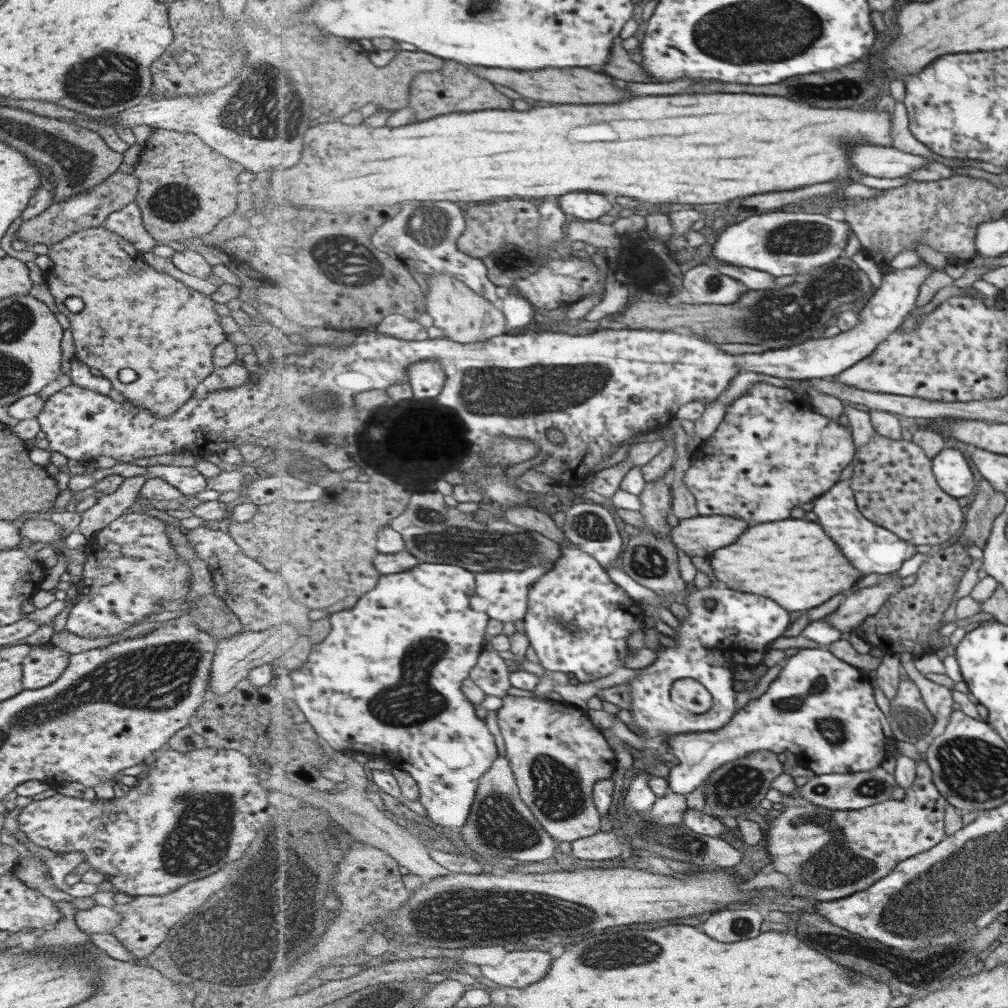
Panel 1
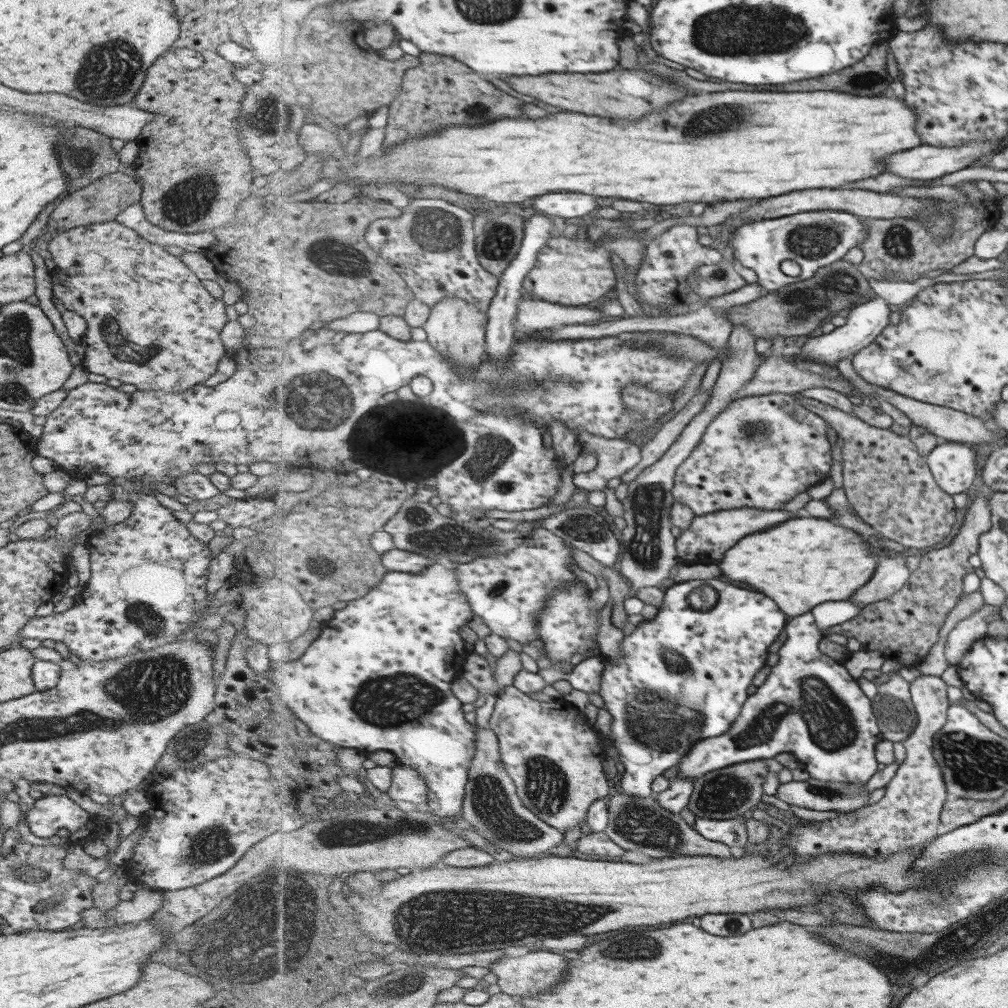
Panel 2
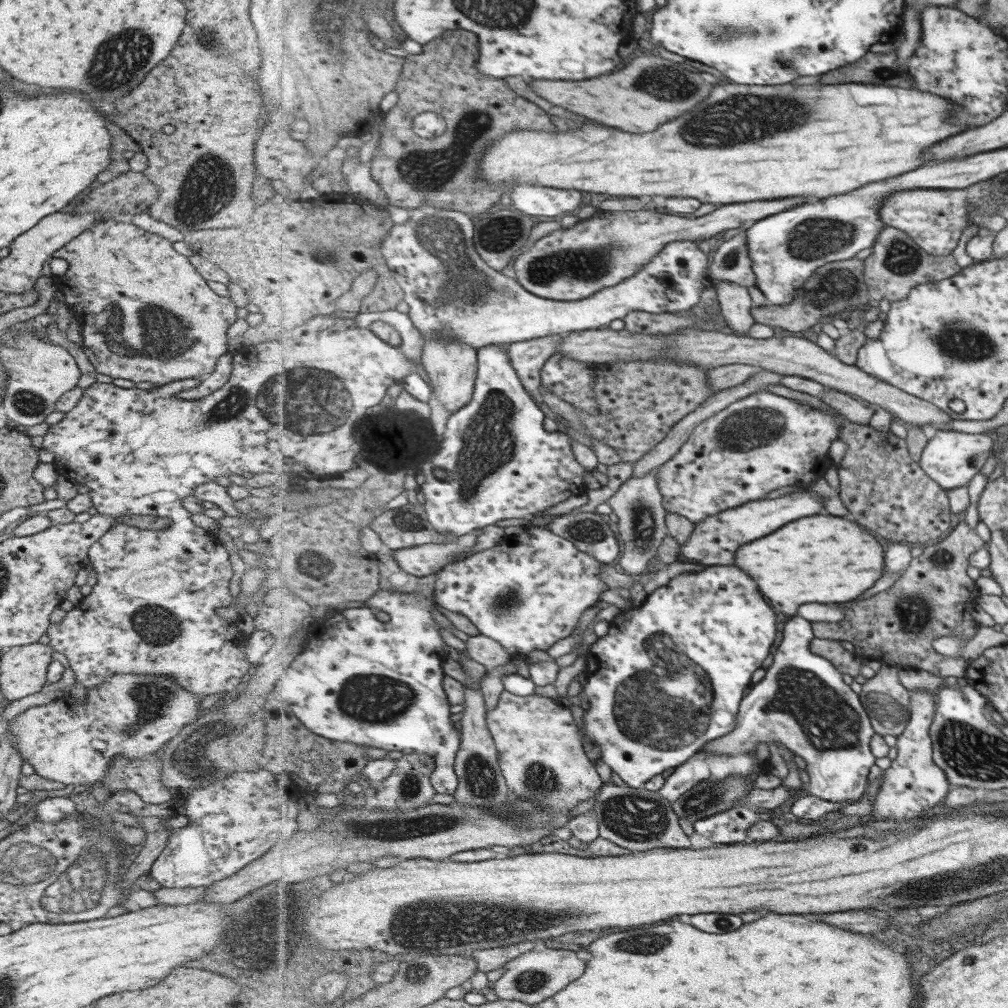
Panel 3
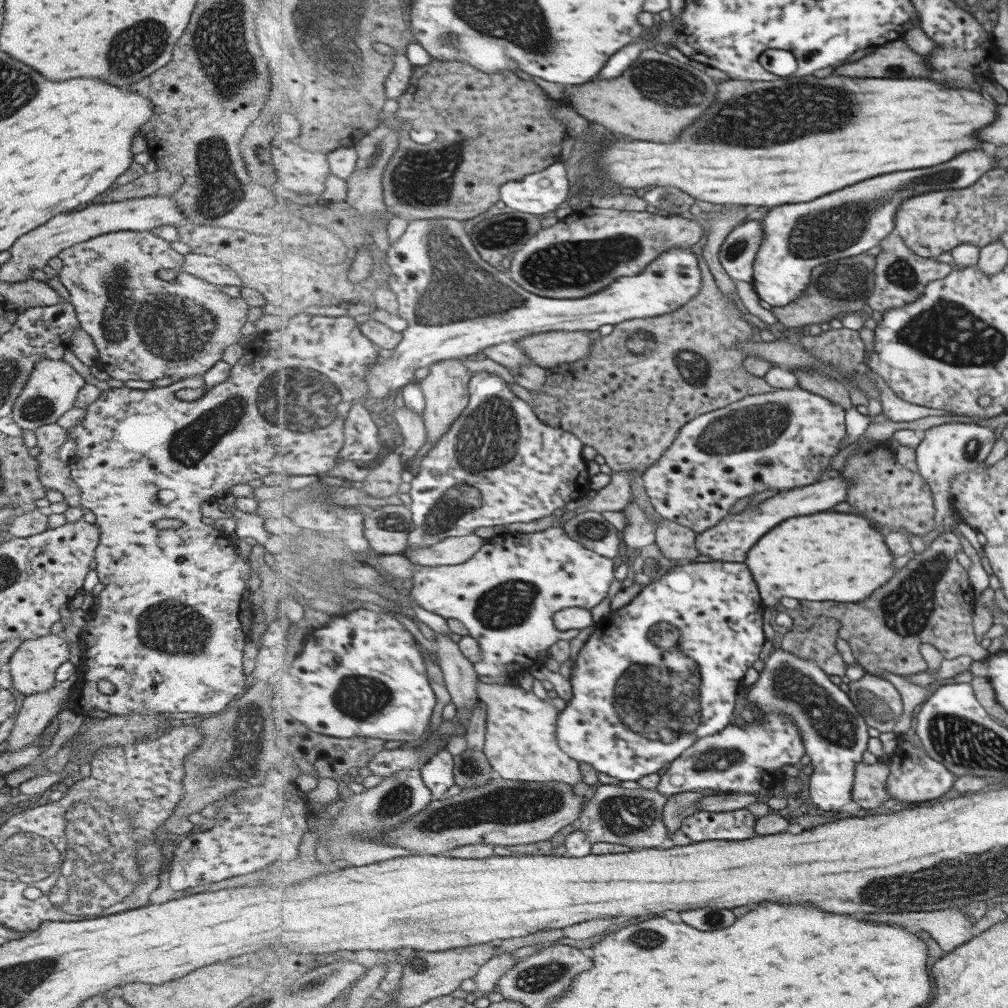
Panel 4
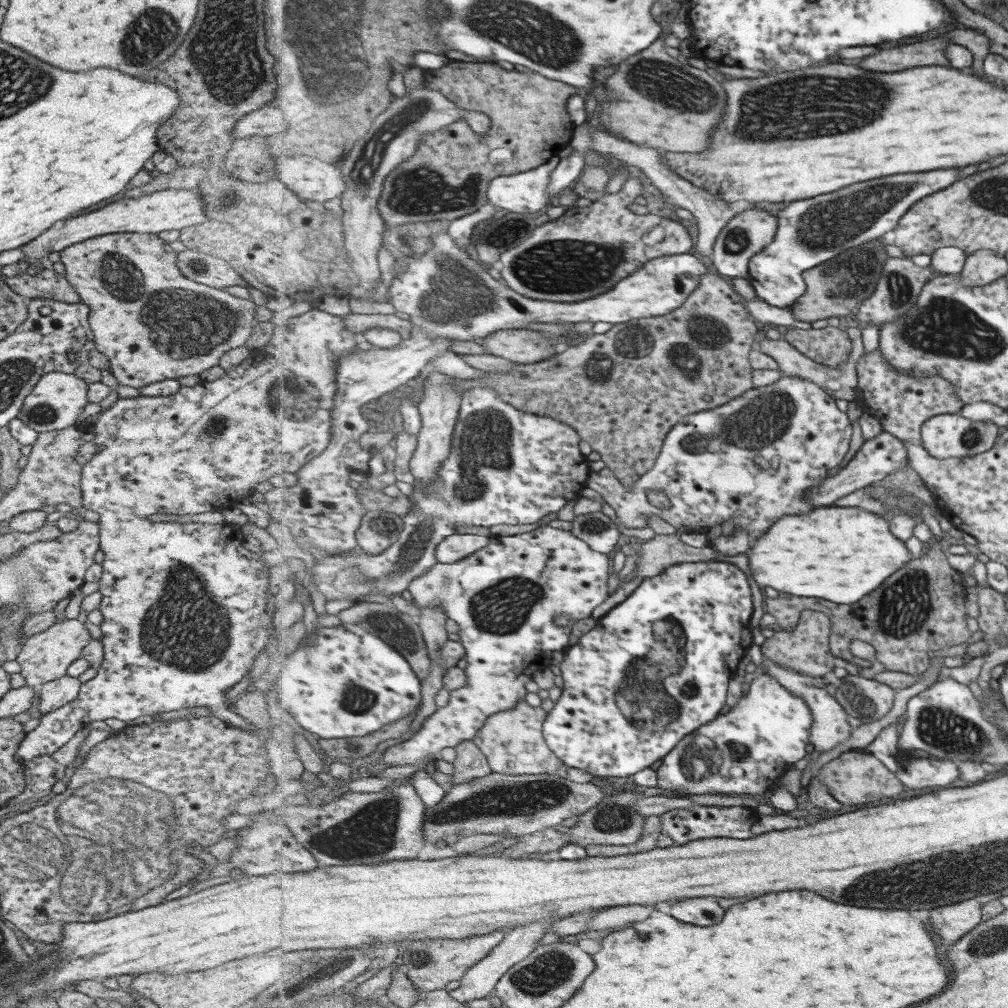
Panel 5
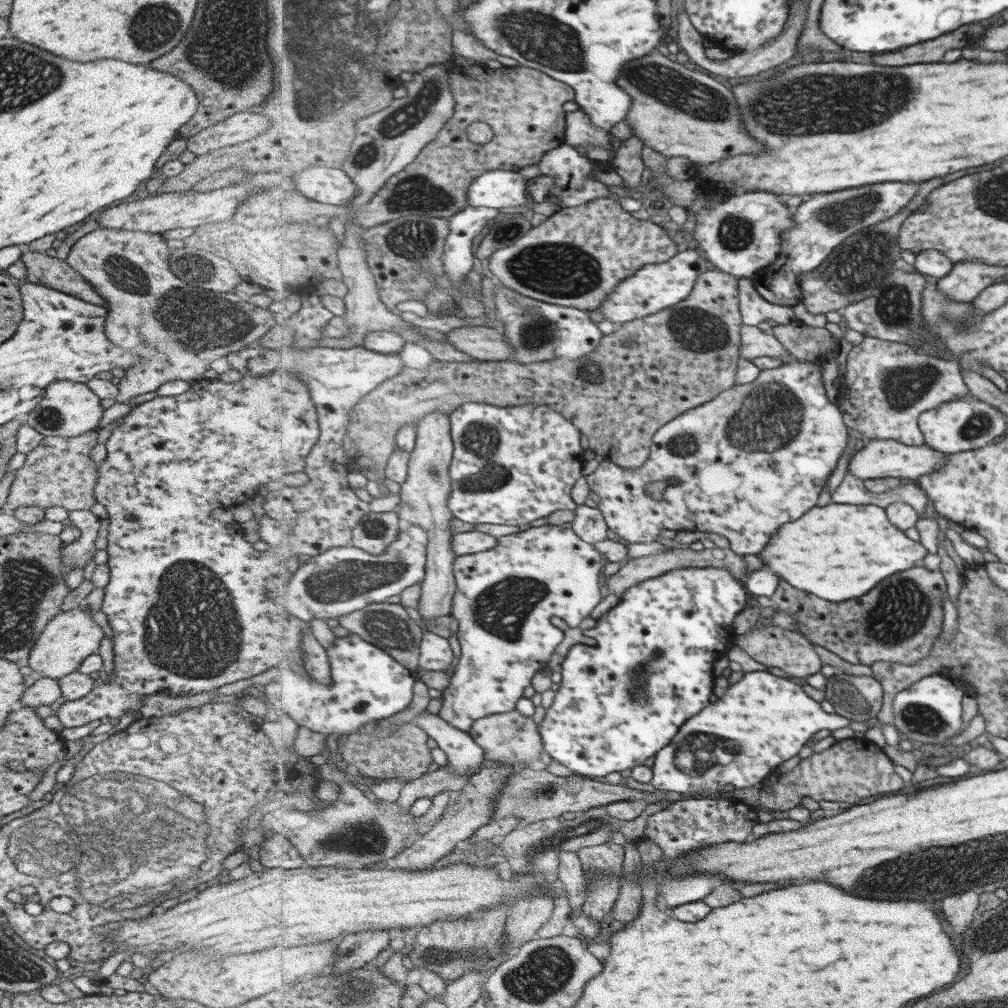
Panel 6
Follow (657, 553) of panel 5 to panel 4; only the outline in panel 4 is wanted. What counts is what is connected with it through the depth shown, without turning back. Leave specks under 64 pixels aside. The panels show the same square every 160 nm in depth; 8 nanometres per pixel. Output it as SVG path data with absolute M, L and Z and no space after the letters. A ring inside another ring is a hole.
M665 519L659 525L657 544L666 558L688 562L701 554L697 547L698 536L693 528Z

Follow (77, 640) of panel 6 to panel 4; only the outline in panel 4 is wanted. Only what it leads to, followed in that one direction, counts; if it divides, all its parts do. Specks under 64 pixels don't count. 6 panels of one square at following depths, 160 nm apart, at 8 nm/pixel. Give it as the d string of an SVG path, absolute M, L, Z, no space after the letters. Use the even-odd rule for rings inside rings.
M47 634L40 638L23 641L6 664L12 676L12 691L20 697L48 691L57 683L55 672L60 664L69 660L70 651L64 635Z

